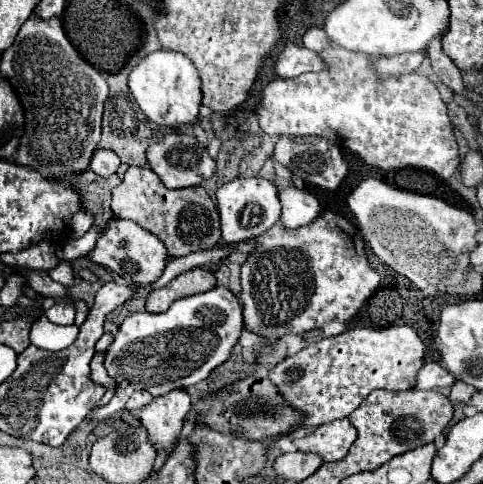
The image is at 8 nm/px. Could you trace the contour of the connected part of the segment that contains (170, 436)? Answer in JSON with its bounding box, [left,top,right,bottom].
[138,389,190,451]

